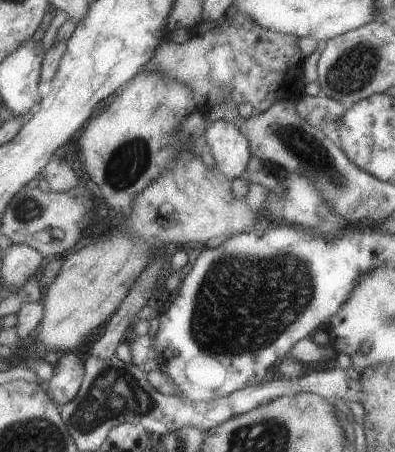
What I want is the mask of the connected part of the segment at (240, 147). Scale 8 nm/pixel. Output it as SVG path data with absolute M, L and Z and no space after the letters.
M214 122L204 134L207 150L215 158L215 168L229 181L240 178L247 170L250 146L247 135L231 122Z

